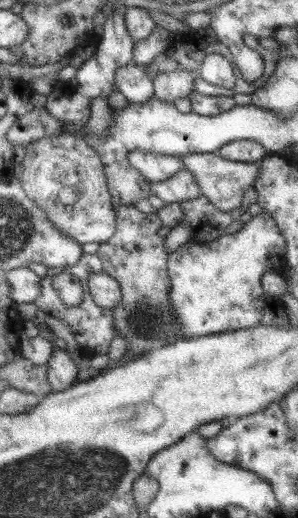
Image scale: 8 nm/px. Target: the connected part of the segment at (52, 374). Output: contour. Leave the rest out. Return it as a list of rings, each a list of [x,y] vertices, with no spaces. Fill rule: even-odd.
[[[58,346],[51,351],[47,374],[47,392],[62,392],[76,381],[79,366],[72,361],[70,353]]]

